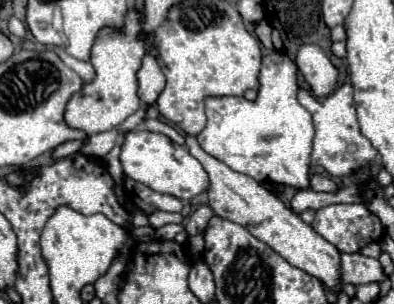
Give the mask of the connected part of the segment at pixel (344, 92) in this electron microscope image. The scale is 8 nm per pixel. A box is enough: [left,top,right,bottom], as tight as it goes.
[298,83,376,177]

